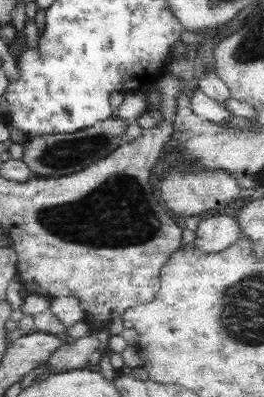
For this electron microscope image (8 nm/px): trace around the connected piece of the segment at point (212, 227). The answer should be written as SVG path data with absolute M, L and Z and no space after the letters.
M218 214L201 220L194 236L194 246L203 252L213 253L229 248L242 238L243 234L236 217Z

